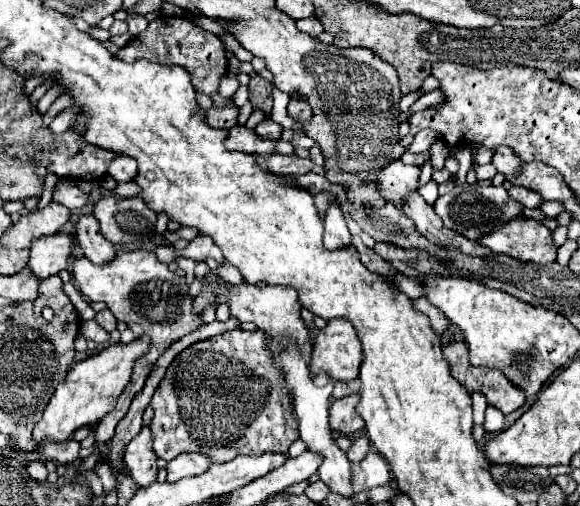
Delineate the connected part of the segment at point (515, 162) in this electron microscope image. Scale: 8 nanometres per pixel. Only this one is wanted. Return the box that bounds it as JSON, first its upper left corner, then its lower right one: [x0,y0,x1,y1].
[492,146,520,174]

